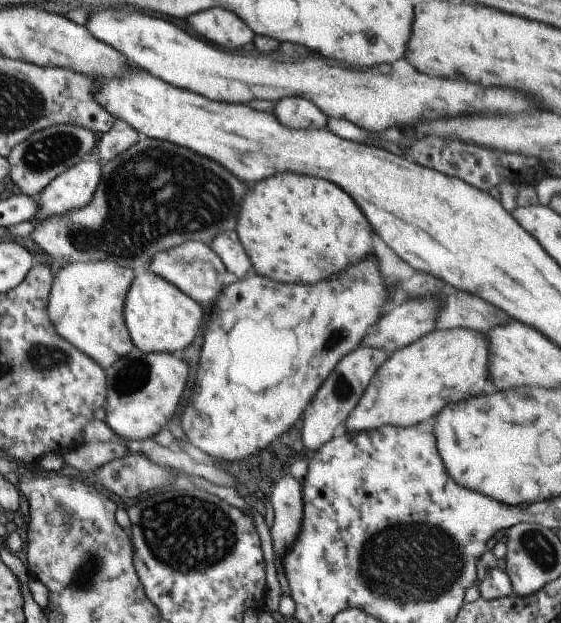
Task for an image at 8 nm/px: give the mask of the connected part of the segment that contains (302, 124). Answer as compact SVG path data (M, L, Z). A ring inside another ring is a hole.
M282 98L274 106L276 120L286 128L324 128L326 116L304 98Z

